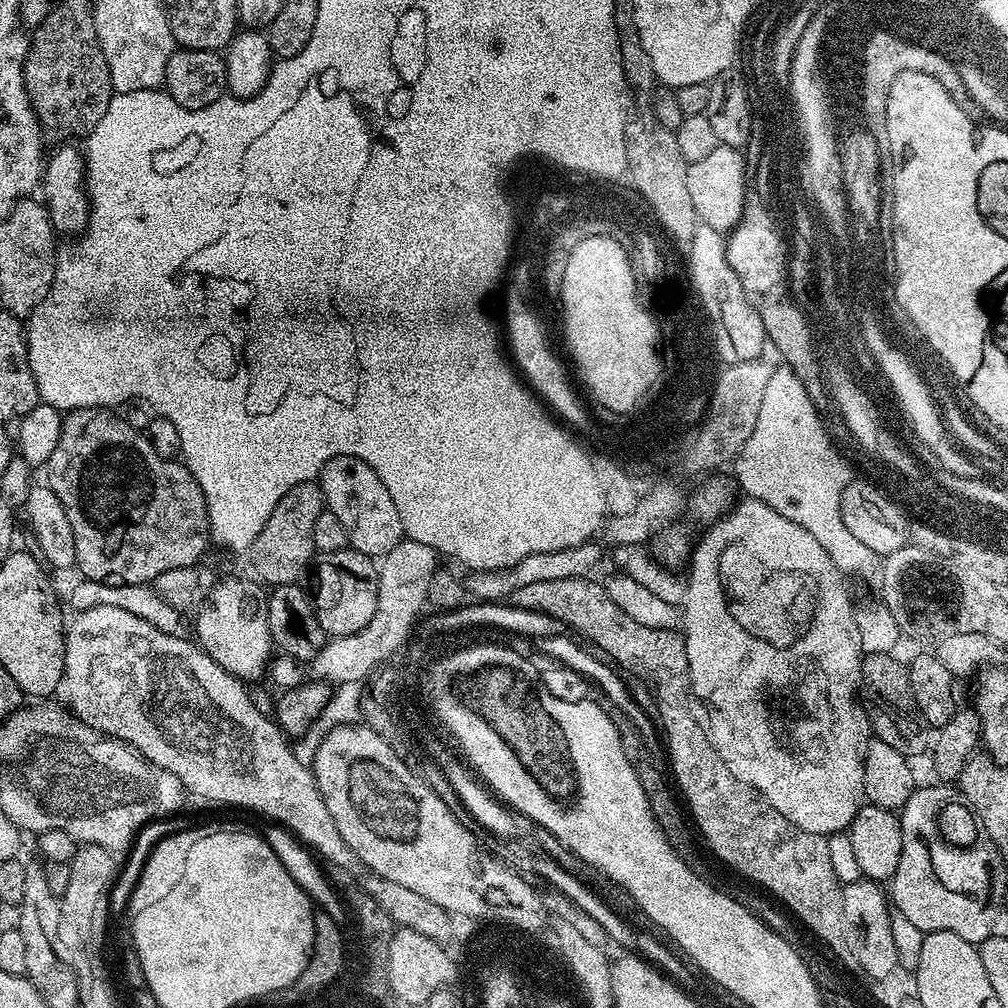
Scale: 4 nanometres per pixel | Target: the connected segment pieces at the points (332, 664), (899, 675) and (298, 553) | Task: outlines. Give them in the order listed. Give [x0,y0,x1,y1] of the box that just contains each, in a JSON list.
[[314,538,434,686],[858,654,930,758],[250,482,325,586]]

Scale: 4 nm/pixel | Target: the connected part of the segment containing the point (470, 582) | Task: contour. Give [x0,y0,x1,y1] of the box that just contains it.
[466,542,606,602]

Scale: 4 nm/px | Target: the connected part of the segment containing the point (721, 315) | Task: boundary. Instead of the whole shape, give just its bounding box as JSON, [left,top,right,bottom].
[688,227,767,365]

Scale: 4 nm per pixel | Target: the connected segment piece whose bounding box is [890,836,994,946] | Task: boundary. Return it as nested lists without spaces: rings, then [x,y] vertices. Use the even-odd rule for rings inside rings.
[[[912,836],[906,838],[906,846],[902,846],[902,858],[898,858],[898,870],[894,870],[890,881],[891,907],[899,915],[901,912],[905,922],[913,924],[920,934],[949,932],[958,934],[958,938],[966,938],[966,942],[980,945],[987,936],[993,935],[994,932],[994,929],[988,925],[986,912],[980,906],[976,906],[974,902],[970,902],[968,898],[960,898],[956,894],[944,892],[940,888],[940,884],[936,884],[932,872],[922,872],[920,860],[924,860],[924,852],[928,854],[930,850],[922,850],[922,846],[916,842],[916,838],[912,838]]]

